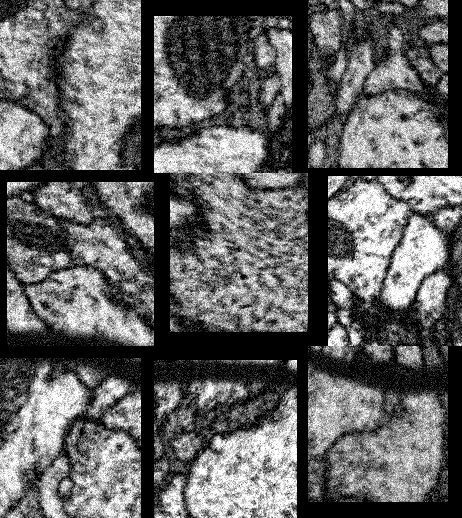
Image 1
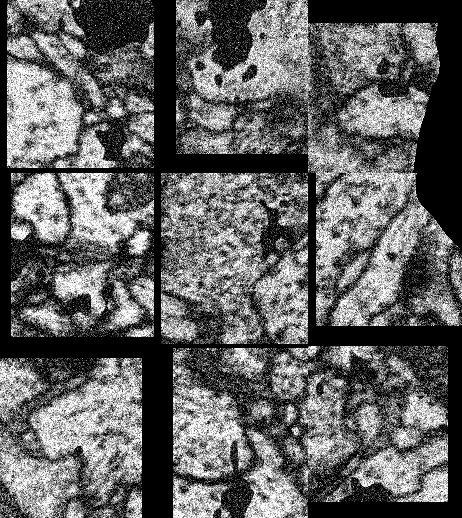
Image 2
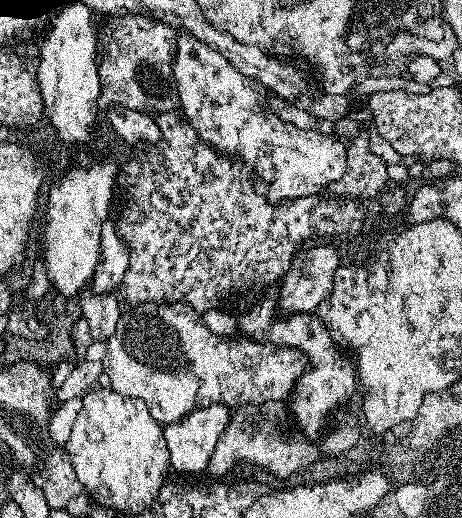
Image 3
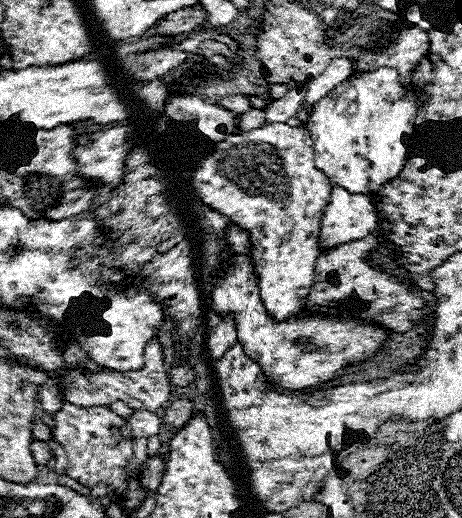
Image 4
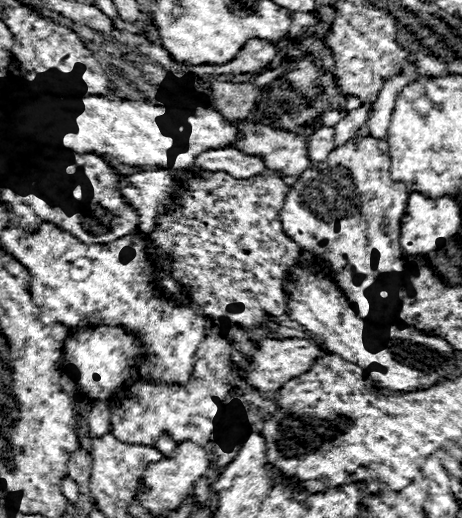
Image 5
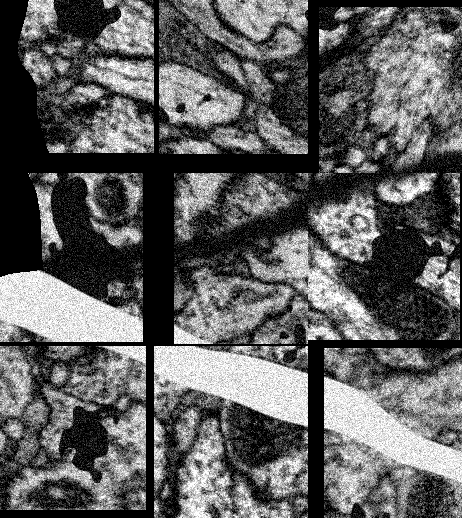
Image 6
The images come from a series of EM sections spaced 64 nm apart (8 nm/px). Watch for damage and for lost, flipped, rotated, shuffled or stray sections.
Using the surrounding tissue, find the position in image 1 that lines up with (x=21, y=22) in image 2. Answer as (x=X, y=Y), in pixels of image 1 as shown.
(x=368, y=62)

